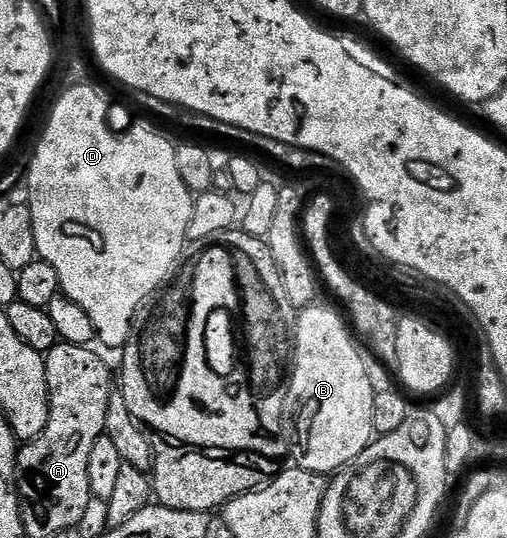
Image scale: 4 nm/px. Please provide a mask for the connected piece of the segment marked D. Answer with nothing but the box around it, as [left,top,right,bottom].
[31,89,195,351]

